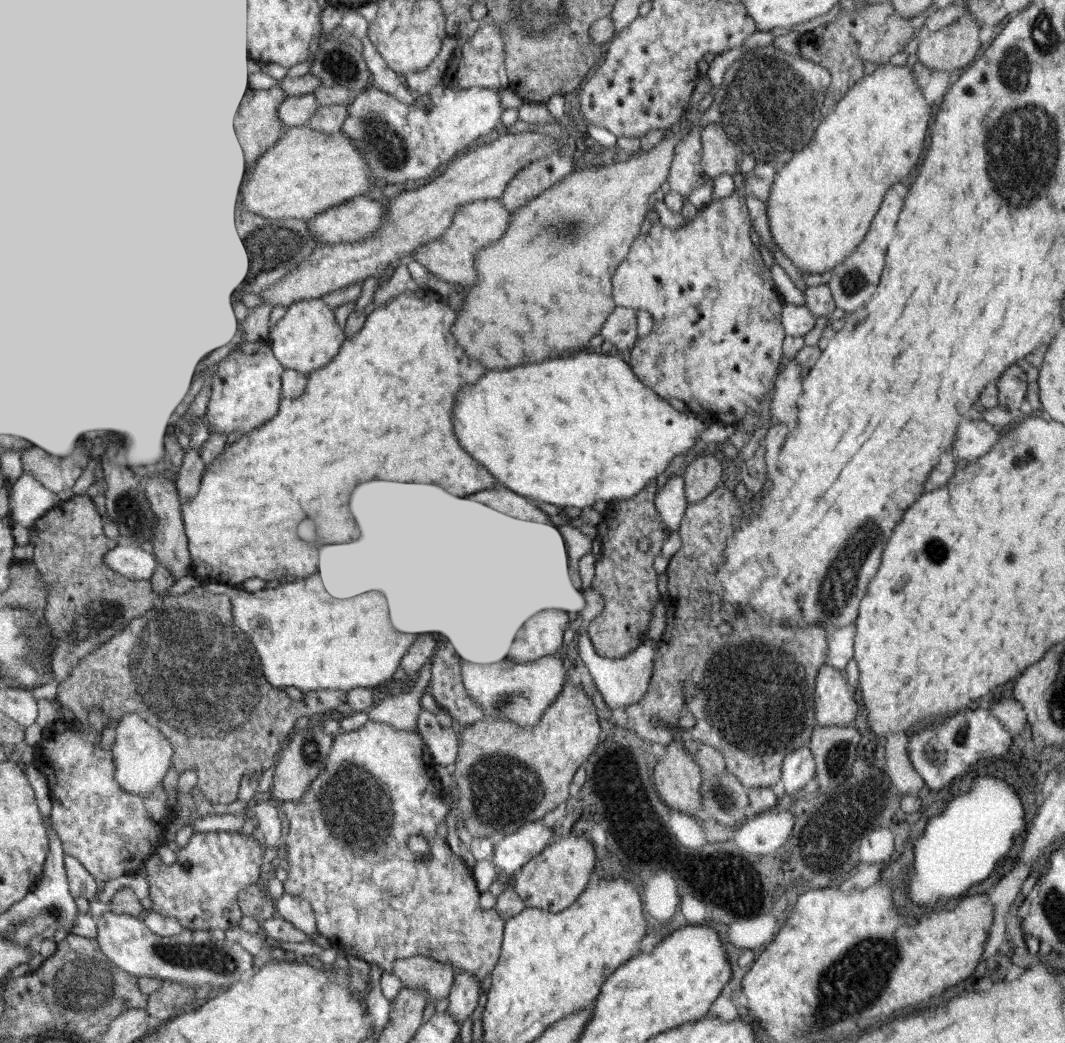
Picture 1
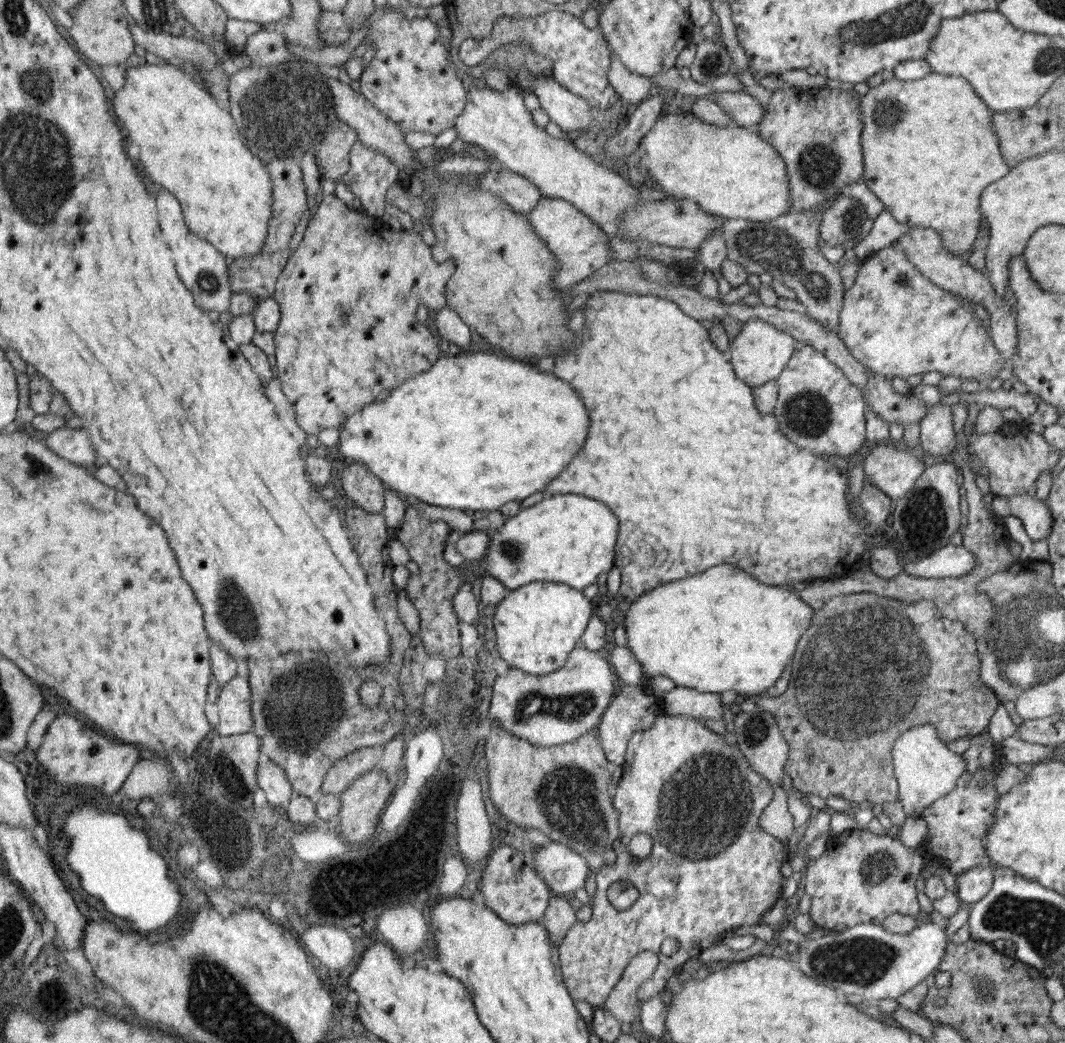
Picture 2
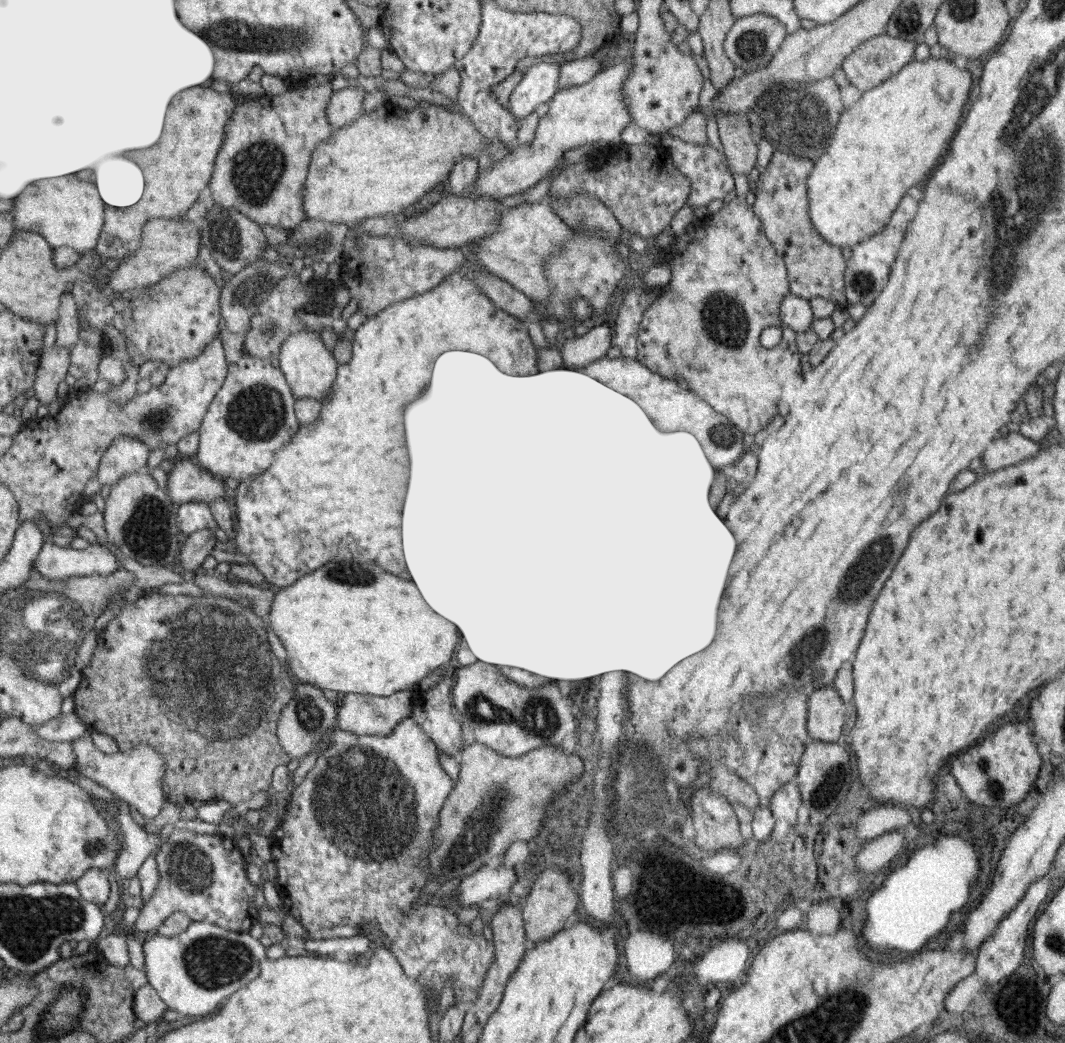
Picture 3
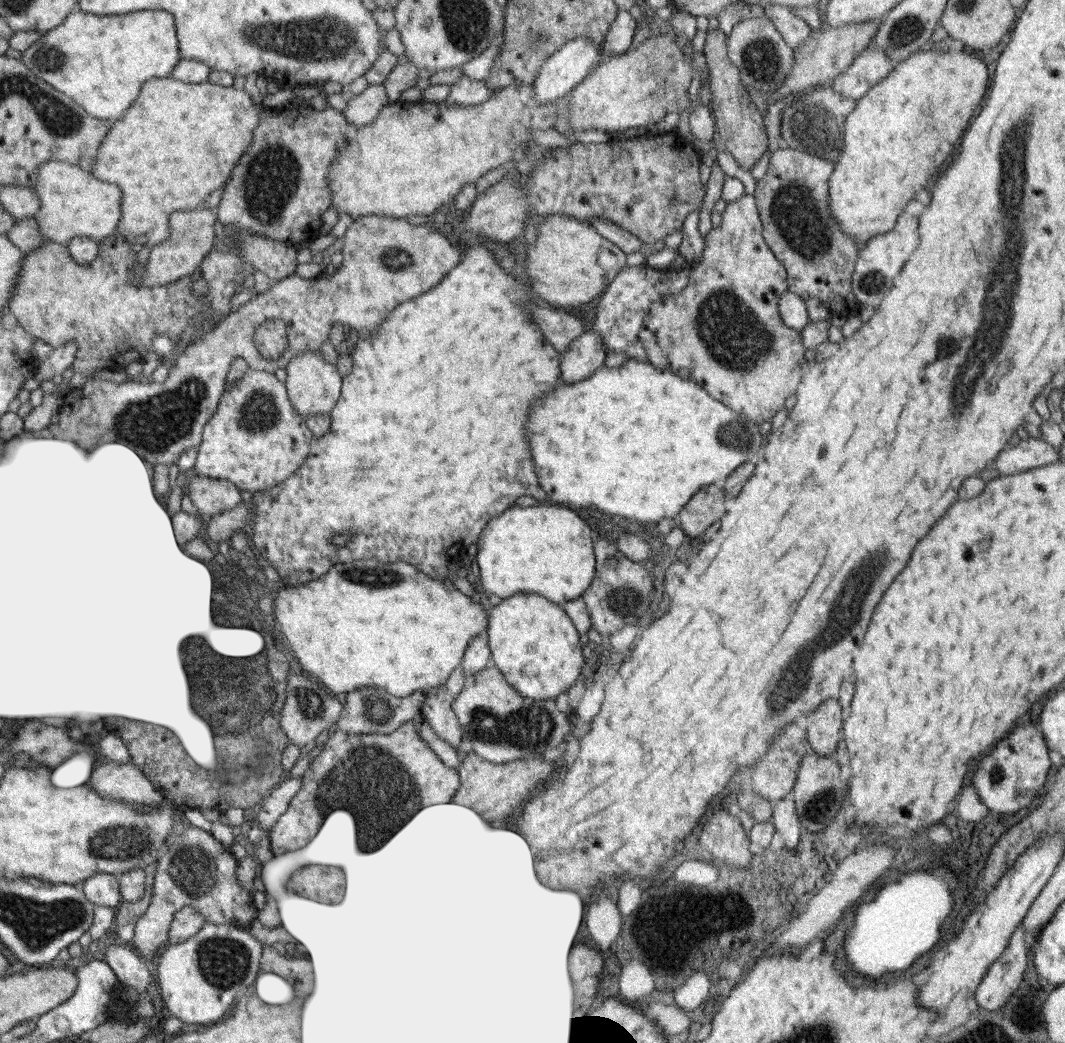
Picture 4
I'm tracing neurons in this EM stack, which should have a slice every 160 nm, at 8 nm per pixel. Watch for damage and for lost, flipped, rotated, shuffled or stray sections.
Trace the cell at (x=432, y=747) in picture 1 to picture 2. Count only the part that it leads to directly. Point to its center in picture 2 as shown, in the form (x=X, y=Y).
(x=632, y=711)

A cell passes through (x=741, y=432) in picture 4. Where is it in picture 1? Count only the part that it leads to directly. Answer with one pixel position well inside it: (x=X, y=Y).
(x=581, y=430)

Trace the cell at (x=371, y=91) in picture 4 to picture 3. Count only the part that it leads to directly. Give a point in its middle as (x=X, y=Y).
(x=345, y=108)

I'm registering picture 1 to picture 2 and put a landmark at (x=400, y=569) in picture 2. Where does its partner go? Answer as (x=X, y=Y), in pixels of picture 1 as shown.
(x=664, y=569)

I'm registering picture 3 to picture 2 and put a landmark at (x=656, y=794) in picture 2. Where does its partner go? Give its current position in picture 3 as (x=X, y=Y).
(x=408, y=794)

